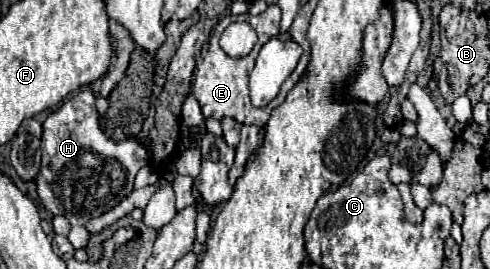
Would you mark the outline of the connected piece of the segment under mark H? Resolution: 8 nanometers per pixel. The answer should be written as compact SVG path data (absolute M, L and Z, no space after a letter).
M82 88L64 100L42 124L46 132L42 130L42 166L36 176L38 196L48 212L68 218L72 226L68 240L74 248L84 248L88 244L88 220L118 206L132 192L138 170L150 164L146 146L136 138L112 142L102 134L94 102L96 94L90 88Z

